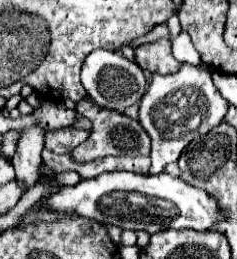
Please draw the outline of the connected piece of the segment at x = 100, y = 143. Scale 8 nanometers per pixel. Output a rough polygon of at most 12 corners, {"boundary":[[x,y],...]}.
{"boundary":[[81,99],[93,131],[71,151],[77,161],[149,155],[139,121]]}

